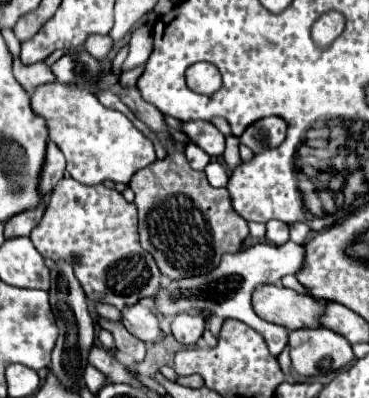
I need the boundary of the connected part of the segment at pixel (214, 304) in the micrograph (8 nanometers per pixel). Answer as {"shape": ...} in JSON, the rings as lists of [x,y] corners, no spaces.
{"shape":[[[287,241],[285,245],[257,243],[235,255],[227,253],[221,259],[221,265],[207,275],[171,281],[165,289],[157,291],[155,311],[159,315],[177,315],[177,313],[185,313],[185,311],[209,309],[213,313],[213,317],[239,319],[239,321],[247,323],[249,327],[253,327],[257,333],[261,333],[263,339],[267,341],[271,355],[277,357],[287,343],[287,329],[277,327],[275,323],[263,321],[251,307],[251,293],[253,293],[253,289],[257,289],[265,283],[279,283],[285,275],[295,275],[295,271],[301,269],[301,263],[305,263],[303,245],[297,245],[293,241]]]}

